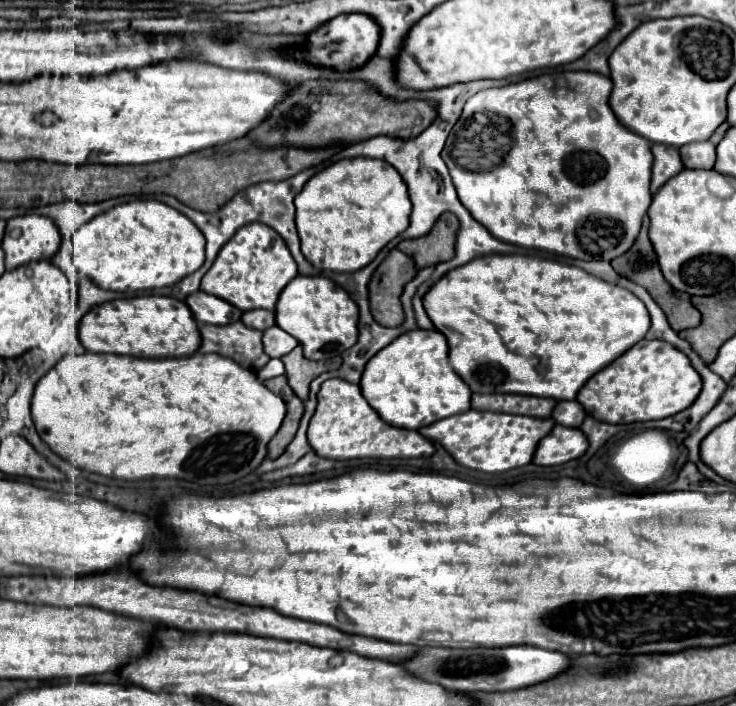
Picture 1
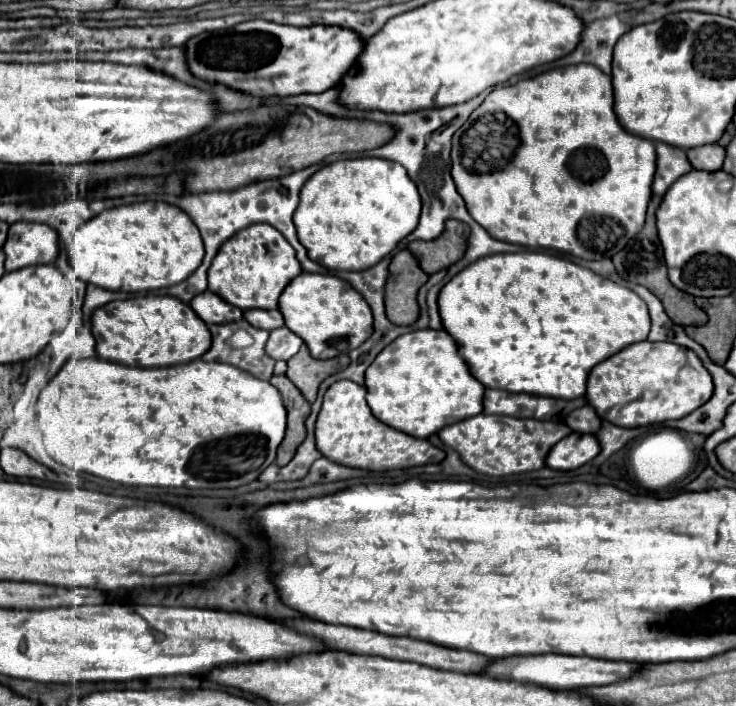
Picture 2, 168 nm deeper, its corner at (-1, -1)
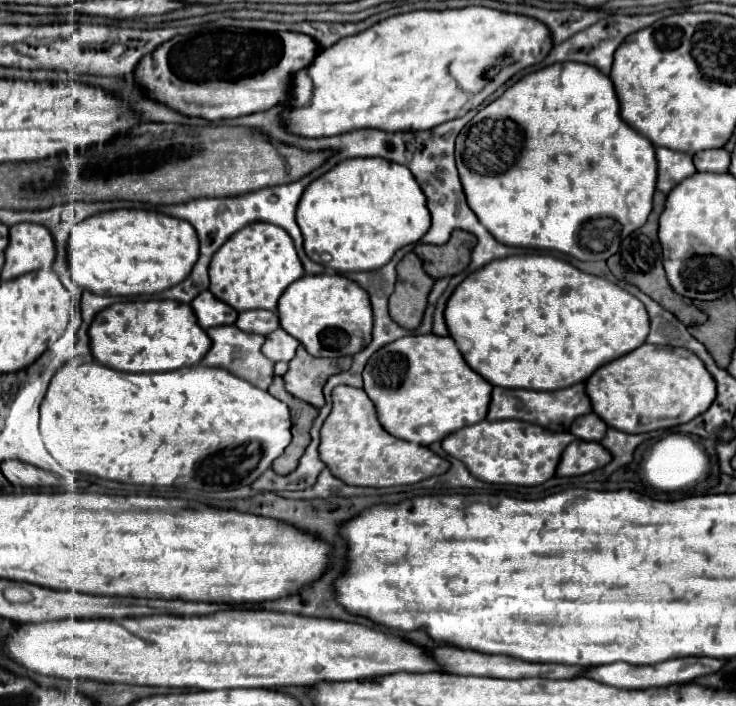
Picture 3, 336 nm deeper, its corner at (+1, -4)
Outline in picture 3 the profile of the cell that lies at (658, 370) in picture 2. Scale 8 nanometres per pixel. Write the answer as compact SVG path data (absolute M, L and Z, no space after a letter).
M643 344L637 350L601 366L585 386L593 412L597 412L607 426L629 434L685 424L705 412L715 400L715 380L693 352L653 344Z

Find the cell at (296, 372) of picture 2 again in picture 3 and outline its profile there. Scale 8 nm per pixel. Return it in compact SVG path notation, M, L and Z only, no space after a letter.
M299 346L295 358L289 362L289 370L283 376L285 388L293 396L313 404L315 408L321 408L325 404L323 386L327 378L347 370L349 366L351 358L313 358L303 346Z

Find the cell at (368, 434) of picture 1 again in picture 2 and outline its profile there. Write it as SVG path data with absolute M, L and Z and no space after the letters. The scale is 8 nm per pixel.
M337 381L327 389L321 413L317 417L315 435L317 435L317 449L323 453L323 457L327 457L337 465L353 469L365 469L365 471L409 469L417 465L427 465L431 461L441 463L445 459L445 451L433 447L427 439L411 437L375 419L365 401L365 387L353 381Z

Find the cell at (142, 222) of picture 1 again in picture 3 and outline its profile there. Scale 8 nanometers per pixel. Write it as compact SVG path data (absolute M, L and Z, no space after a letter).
M109 210L79 222L69 234L69 268L73 280L101 296L155 294L183 282L199 256L195 228L155 210Z

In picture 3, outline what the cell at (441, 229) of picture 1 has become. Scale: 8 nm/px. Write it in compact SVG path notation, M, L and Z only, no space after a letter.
M453 230L449 242L443 246L433 246L433 244L417 244L415 254L423 262L423 270L433 278L445 278L459 274L467 268L471 250L475 246L477 238L465 230Z

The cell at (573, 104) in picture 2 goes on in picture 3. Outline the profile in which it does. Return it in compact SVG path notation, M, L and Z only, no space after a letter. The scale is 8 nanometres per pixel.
M579 62L527 74L479 110L457 136L455 160L469 208L497 242L557 250L585 262L609 260L615 254L609 250L645 224L657 180L655 146L621 120L611 78Z

